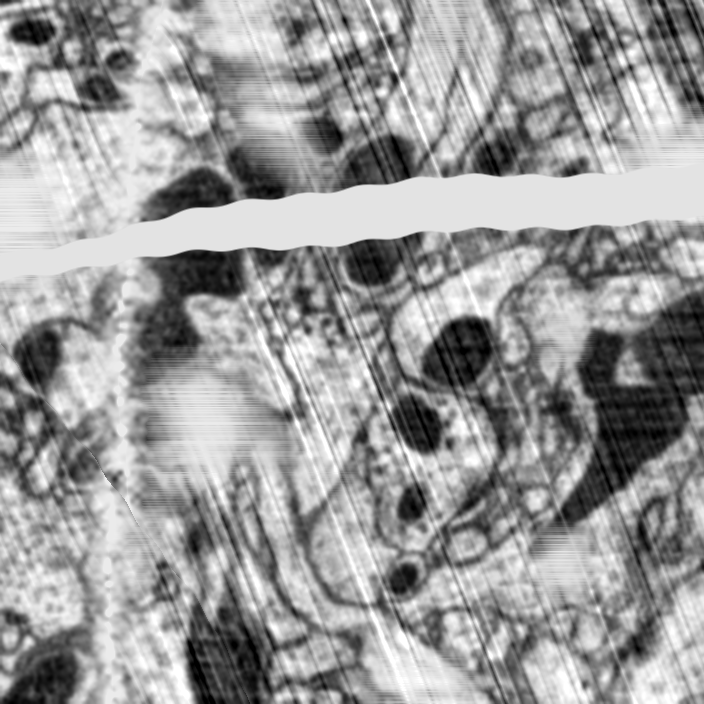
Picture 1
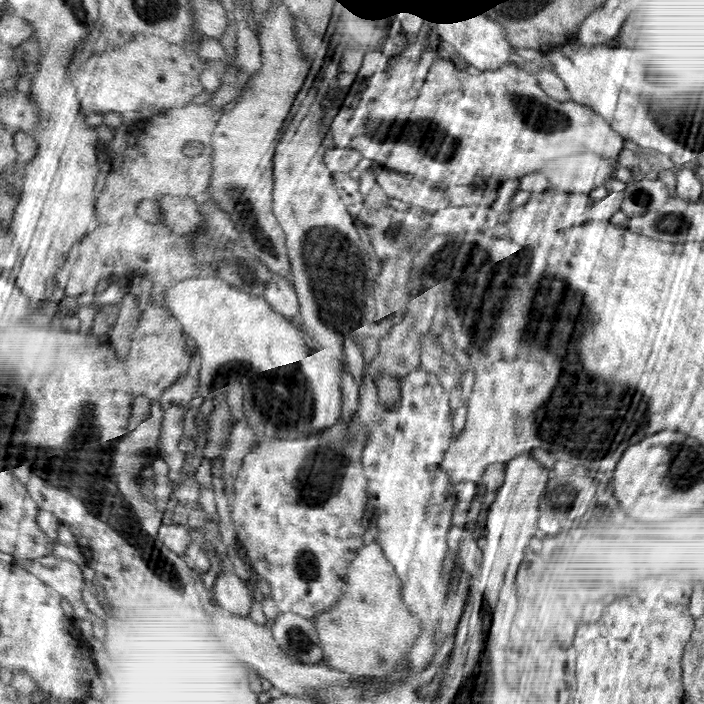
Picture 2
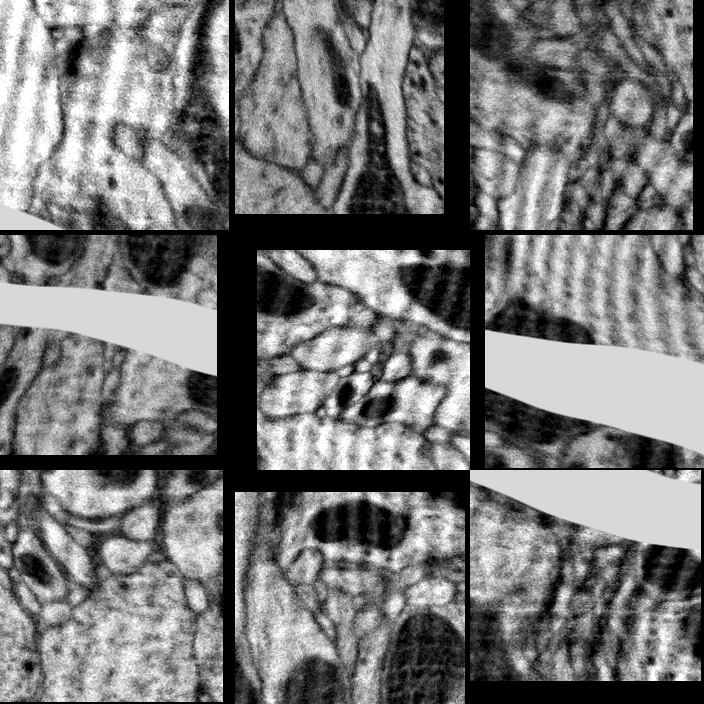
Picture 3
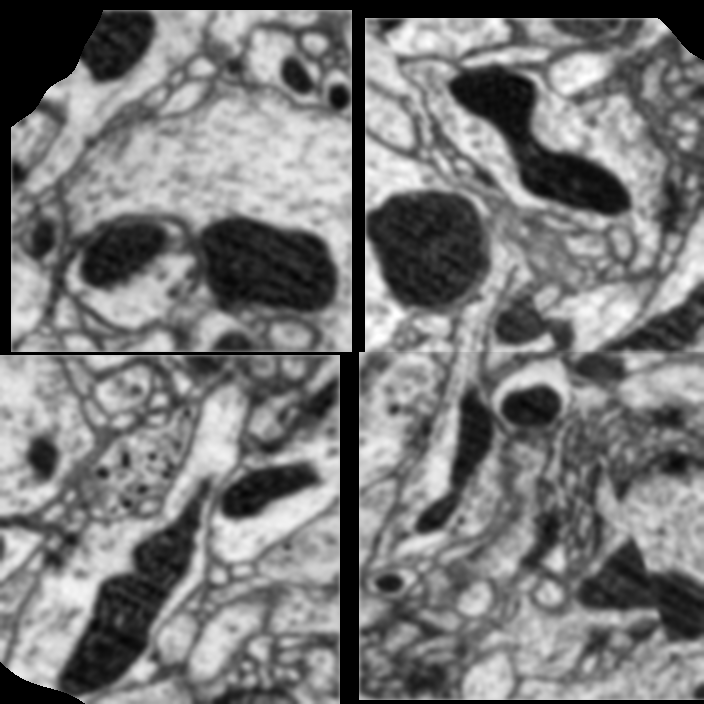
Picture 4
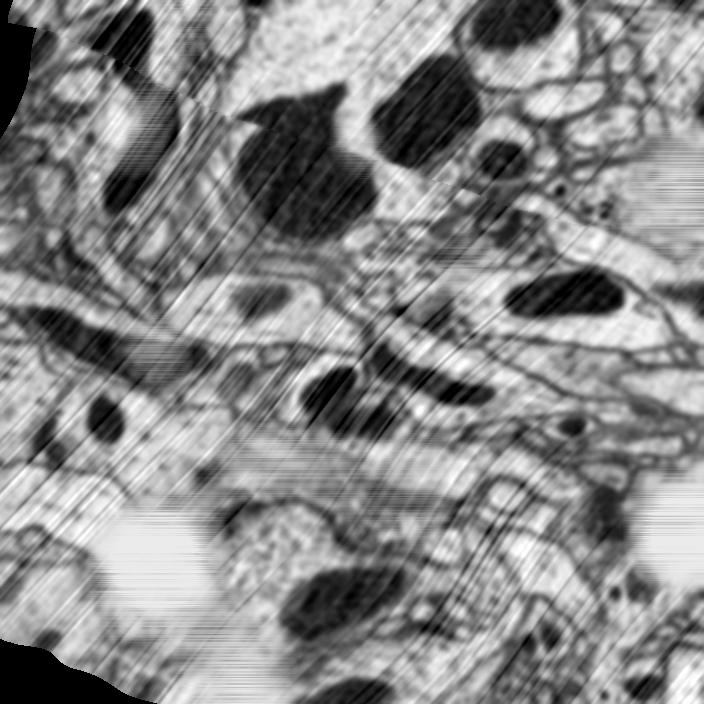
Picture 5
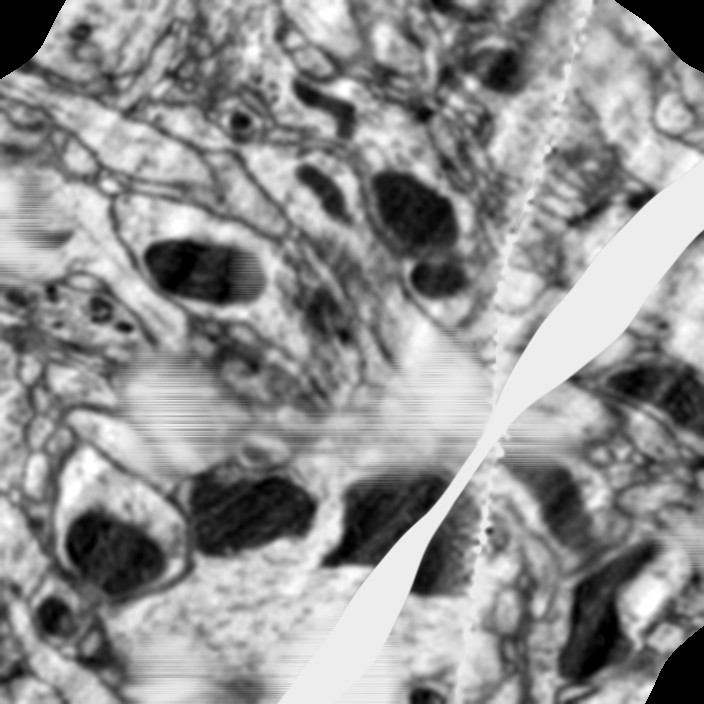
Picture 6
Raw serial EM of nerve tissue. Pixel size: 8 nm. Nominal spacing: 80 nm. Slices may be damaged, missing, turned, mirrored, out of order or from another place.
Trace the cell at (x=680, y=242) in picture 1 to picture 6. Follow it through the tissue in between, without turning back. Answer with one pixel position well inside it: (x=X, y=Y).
(x=671, y=117)

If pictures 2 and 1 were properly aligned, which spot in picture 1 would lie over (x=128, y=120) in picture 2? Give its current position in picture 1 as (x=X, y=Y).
(x=598, y=35)

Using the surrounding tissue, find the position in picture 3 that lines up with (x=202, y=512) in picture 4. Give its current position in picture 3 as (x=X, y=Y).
(x=367, y=135)

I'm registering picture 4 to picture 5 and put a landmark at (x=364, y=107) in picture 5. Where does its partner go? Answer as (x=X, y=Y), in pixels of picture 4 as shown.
(x=322, y=231)

